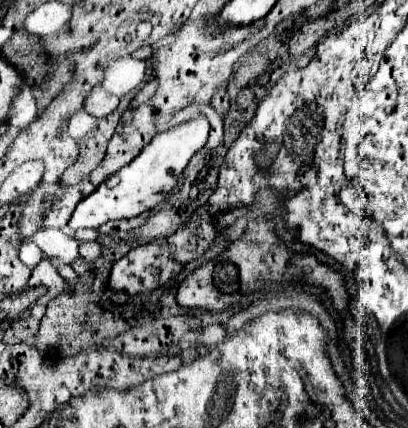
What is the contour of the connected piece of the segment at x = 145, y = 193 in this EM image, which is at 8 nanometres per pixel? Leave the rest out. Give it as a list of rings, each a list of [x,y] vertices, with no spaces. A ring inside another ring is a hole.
[[[203,114],[191,118],[175,128],[155,134],[153,140],[143,148],[143,152],[135,160],[131,160],[125,168],[121,168],[113,176],[109,176],[91,196],[87,196],[85,200],[79,202],[79,206],[75,208],[67,226],[71,230],[99,228],[107,220],[133,218],[133,216],[139,216],[141,212],[153,208],[155,204],[159,204],[163,200],[163,196],[167,192],[171,192],[171,188],[177,184],[179,174],[189,164],[191,156],[205,146],[207,136],[209,136],[209,122]]]

